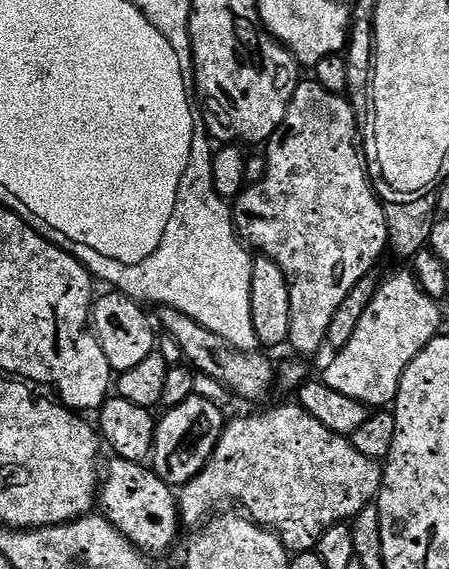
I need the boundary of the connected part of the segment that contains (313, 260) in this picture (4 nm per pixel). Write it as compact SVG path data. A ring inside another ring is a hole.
M316 82L298 83L295 94L289 103L287 114L283 122L275 130L275 134L267 141L267 161L266 174L258 184L250 184L236 197L232 205L233 222L237 226L237 234L250 249L256 250L260 255L271 258L279 270L287 278L287 286L291 290L291 330L289 331L288 347L293 347L295 351L302 352L305 356L313 356L320 348L323 348L327 338L327 326L331 326L331 318L335 318L335 310L343 306L343 298L355 290L355 286L361 279L370 275L377 264L377 259L389 248L389 231L387 230L387 218L382 201L377 201L377 196L373 193L373 188L369 185L369 176L365 173L365 164L361 161L361 152L357 149L359 145L359 129L357 127L357 116L353 113L352 106L344 95L322 88Z

